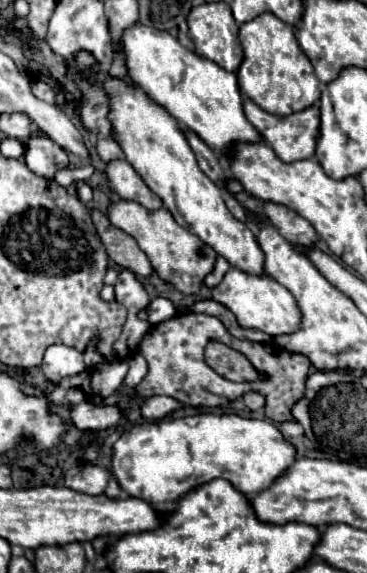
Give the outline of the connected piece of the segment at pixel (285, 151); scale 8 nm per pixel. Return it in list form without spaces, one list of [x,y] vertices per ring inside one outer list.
[[[245,97],[243,109],[245,109],[245,117],[249,119],[249,123],[259,131],[263,141],[271,145],[271,149],[277,153],[277,157],[281,161],[287,161],[287,163],[301,161],[301,159],[311,159],[315,155],[315,137],[319,131],[319,105],[311,105],[303,111],[287,115],[287,117],[277,117],[277,115],[263,111],[251,99]]]

